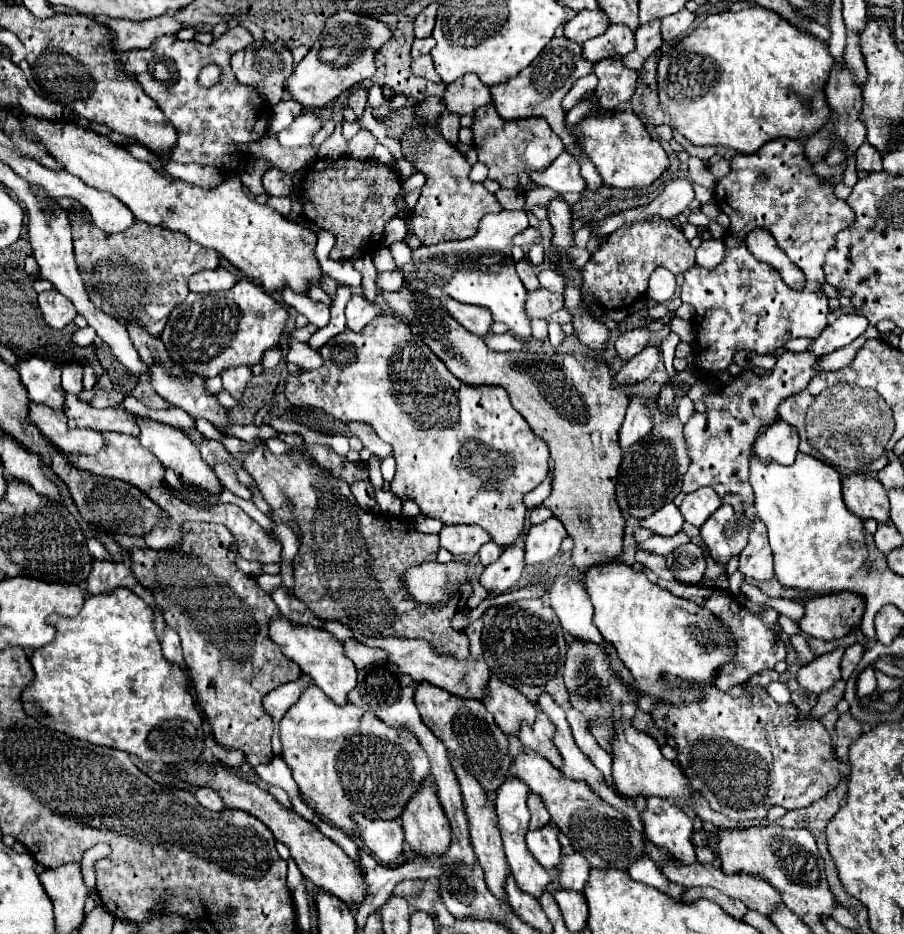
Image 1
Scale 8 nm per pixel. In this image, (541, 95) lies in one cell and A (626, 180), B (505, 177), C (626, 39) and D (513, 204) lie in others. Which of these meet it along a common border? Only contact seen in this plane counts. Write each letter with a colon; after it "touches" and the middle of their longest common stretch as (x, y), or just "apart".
A: touches (586, 154)
B: touches (502, 116)
C: touches (585, 56)
D: apart

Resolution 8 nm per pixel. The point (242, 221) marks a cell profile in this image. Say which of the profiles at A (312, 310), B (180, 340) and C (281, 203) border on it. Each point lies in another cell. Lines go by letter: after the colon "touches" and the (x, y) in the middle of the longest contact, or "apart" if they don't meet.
A: touches (295, 292)
B: touches (257, 283)
C: touches (276, 210)

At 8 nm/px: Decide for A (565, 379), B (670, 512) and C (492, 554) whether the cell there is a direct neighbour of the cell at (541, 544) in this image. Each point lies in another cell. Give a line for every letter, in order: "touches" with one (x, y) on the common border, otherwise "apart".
A: touches (562, 524)
B: apart
C: apart

